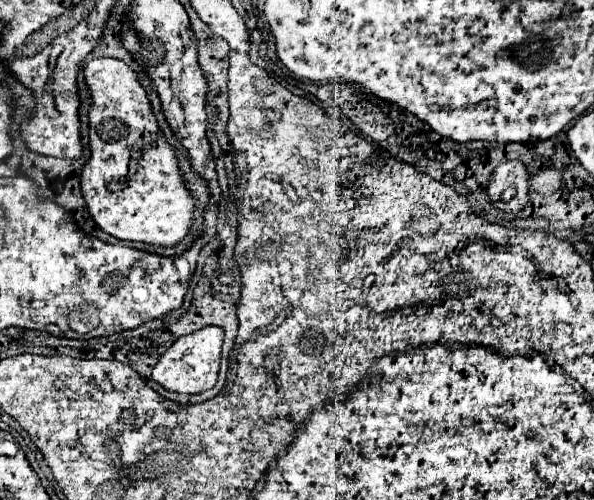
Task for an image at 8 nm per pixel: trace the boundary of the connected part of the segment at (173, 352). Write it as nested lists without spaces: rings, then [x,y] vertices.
[[[204,327],[192,335],[180,337],[156,363],[152,371],[152,379],[160,383],[166,391],[172,393],[202,393],[216,385],[218,379],[218,365],[220,365],[220,349],[222,349],[222,329],[220,327]]]

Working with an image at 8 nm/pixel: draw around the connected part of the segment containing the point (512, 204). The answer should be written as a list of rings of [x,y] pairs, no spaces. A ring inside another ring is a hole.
[[[506,161],[494,171],[492,183],[488,187],[488,197],[502,211],[524,209],[528,203],[528,181],[530,181],[530,175],[520,161]],[[508,187],[514,187],[516,195],[510,201],[502,203],[500,197],[502,197],[504,189],[508,189]]]

